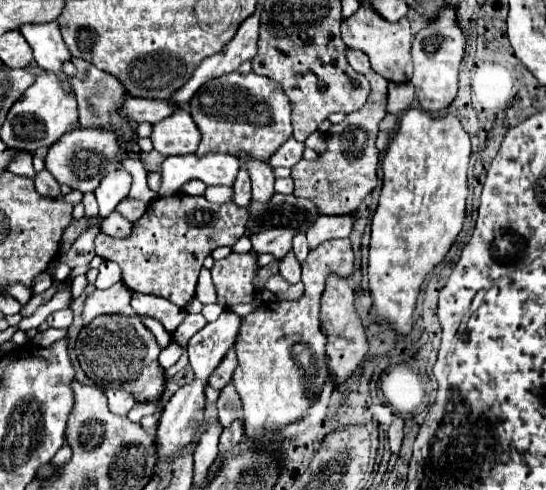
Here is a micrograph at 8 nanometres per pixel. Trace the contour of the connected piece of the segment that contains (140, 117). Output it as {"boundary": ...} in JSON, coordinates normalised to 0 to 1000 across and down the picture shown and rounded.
{"boundary":[[[231,198],[231,210],[223,210],[223,227],[231,227],[231,243],[238,243],[242,251],[289,251],[300,239],[308,239],[319,218],[308,214],[308,206],[293,206],[293,222],[286,206],[275,202],[245,202],[245,198]]]}

